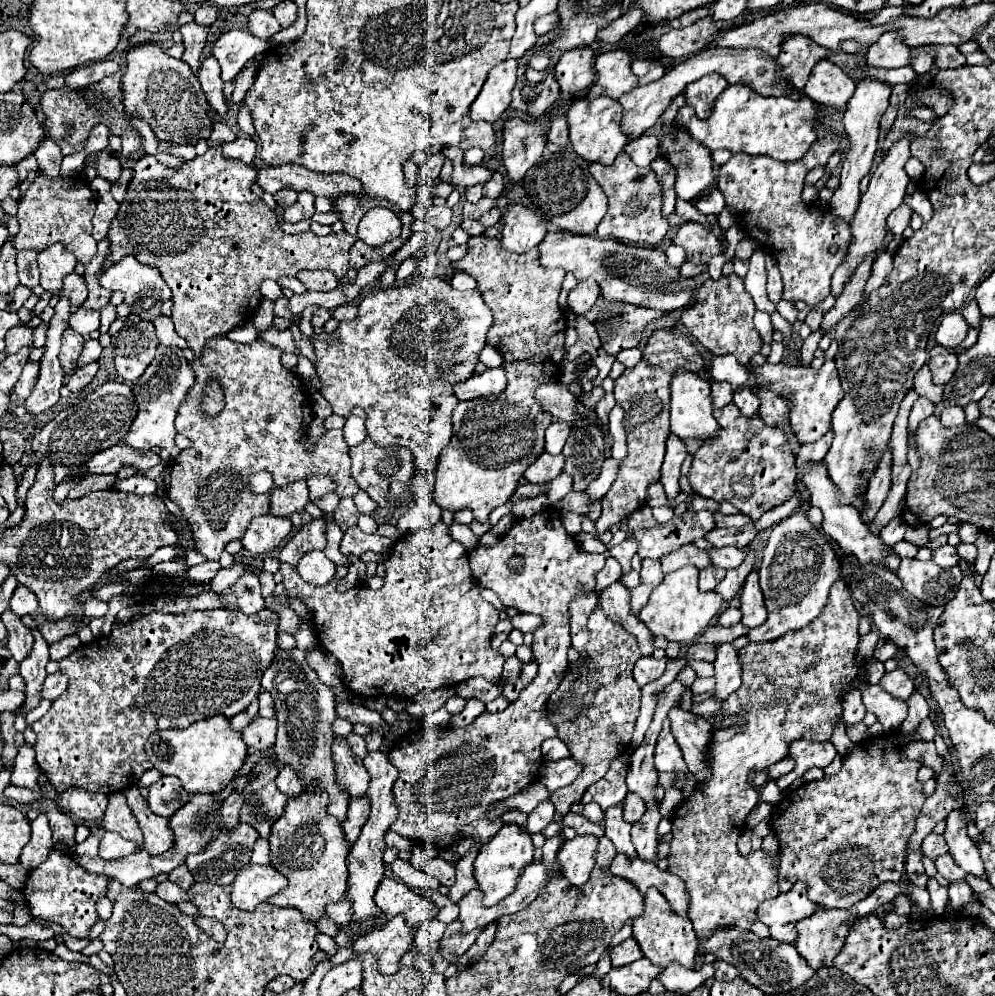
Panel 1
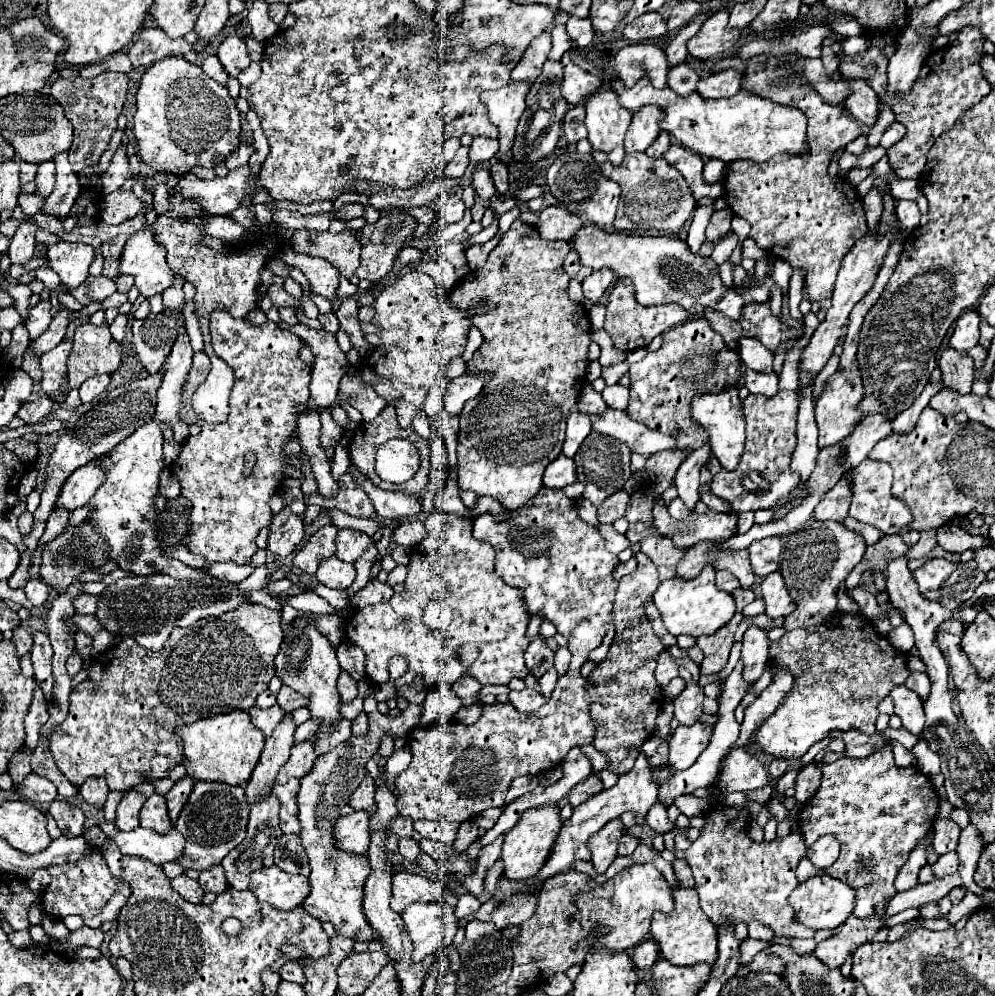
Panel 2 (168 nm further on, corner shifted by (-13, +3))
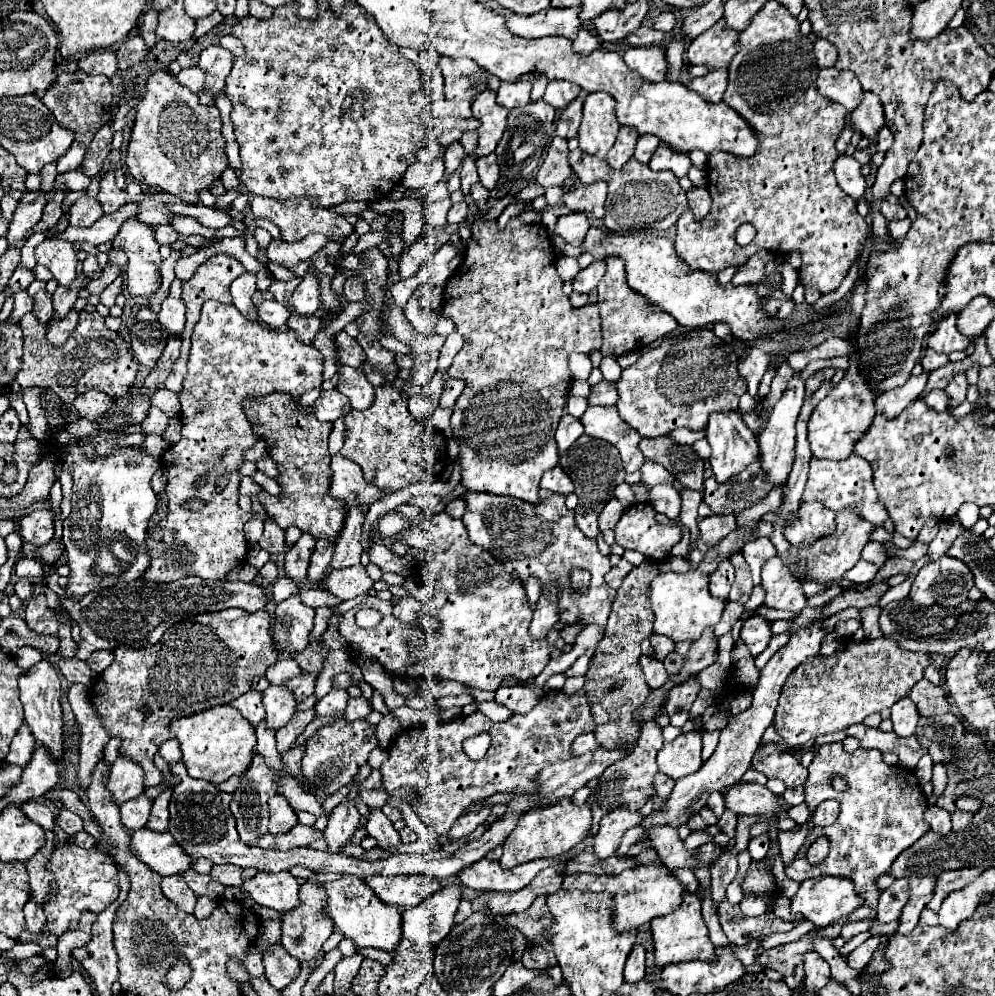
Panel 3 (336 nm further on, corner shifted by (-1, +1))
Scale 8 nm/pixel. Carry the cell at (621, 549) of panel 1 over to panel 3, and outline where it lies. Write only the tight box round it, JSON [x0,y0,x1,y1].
[586,560,658,750]

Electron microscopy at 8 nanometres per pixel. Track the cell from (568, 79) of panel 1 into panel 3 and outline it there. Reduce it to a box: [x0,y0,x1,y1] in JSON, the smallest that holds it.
[544,80,582,108]

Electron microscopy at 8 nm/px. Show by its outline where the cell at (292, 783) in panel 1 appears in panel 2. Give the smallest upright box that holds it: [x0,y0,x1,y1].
[274,740,318,784]

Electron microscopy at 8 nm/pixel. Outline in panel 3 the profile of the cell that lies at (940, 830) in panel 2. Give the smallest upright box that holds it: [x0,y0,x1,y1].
[924,806,950,836]

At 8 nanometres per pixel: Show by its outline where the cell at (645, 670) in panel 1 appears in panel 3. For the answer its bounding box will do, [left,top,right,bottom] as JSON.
[640,656,668,690]

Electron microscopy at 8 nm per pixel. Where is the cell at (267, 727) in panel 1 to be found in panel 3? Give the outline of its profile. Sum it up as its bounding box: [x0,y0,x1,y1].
[232,690,264,726]

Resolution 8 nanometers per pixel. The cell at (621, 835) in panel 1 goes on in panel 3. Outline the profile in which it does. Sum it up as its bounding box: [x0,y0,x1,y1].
[588,722,662,838]

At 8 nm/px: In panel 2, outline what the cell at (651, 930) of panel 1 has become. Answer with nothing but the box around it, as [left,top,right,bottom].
[652,888,718,966]

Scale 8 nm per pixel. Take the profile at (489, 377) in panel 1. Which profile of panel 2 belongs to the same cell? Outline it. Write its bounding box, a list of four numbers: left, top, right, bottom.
[446,374,490,416]

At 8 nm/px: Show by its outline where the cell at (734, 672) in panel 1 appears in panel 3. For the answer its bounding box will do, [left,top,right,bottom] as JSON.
[740,616,772,656]

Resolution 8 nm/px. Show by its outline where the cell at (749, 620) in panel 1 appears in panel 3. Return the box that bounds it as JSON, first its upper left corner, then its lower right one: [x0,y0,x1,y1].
[762,558,806,612]

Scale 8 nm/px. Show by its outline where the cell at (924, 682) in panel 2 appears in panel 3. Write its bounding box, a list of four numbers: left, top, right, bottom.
[908,678,950,716]

